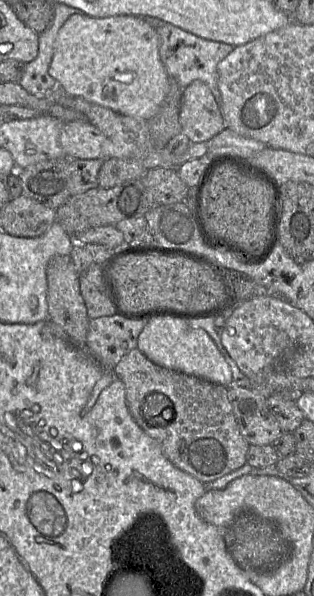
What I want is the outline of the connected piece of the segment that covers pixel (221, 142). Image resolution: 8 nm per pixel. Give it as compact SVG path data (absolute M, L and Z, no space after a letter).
M225 127L220 133L207 142L205 154L200 155L196 159L202 158L205 155L207 155L208 158L217 158L218 160L225 158L235 158L236 156L250 158L266 147L267 145L261 141L241 136L230 128Z

